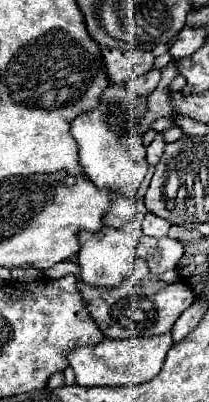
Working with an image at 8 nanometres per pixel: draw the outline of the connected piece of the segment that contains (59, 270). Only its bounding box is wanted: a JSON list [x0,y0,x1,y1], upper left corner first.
[43,260,79,278]

